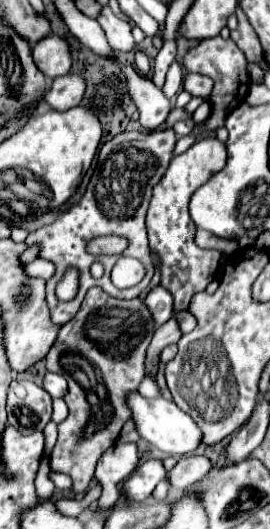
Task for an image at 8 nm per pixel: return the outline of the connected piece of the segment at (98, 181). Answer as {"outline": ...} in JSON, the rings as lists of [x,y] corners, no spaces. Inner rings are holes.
{"outline":[[[171,129],[119,133],[117,137],[113,137],[111,141],[107,141],[101,147],[99,163],[93,171],[93,177],[87,185],[83,199],[79,203],[75,203],[67,213],[57,217],[51,225],[29,233],[25,243],[27,245],[33,245],[33,243],[39,245],[41,257],[53,261],[57,267],[55,277],[51,277],[47,281],[47,303],[51,309],[53,323],[65,325],[67,321],[71,321],[75,317],[75,313],[79,311],[87,289],[93,285],[99,285],[99,287],[103,287],[105,293],[109,293],[113,297],[121,297],[121,299],[133,299],[133,297],[141,295],[141,291],[149,285],[149,281],[153,277],[153,265],[149,259],[145,215],[147,215],[147,207],[149,207],[149,199],[151,199],[151,189],[159,183],[159,179],[167,171],[175,141],[177,141],[177,137]],[[105,235],[119,235],[119,237],[125,237],[129,241],[127,249],[121,255],[129,255],[129,257],[139,259],[147,269],[147,277],[139,285],[129,287],[129,289],[117,289],[111,283],[111,269],[113,269],[115,261],[119,259],[119,255],[93,255],[87,251],[87,243],[91,239],[105,237]],[[95,259],[99,259],[105,265],[105,275],[101,279],[93,279],[89,273],[89,267]],[[69,267],[75,267],[79,271],[79,293],[71,301],[61,301],[55,295],[55,287]]]}

